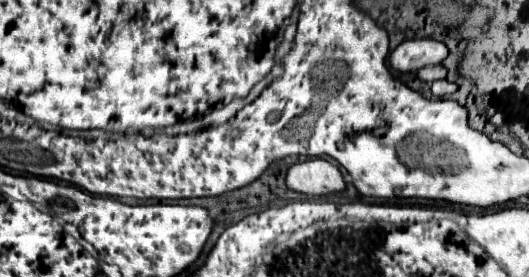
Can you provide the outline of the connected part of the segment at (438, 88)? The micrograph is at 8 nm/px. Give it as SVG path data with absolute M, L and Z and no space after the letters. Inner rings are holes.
M436 80L436 82L432 84L432 94L438 96L438 98L448 98L448 96L454 94L456 90L458 90L458 86L452 84L452 82L448 82L448 80Z

